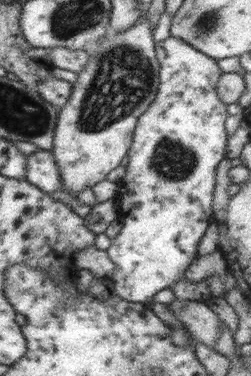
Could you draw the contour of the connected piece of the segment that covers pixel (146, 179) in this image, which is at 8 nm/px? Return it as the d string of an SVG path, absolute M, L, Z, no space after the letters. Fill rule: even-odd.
M167 37L164 41L159 41L155 47L160 69L159 69L159 88L156 92L154 101L148 106L148 109L140 114L134 133L132 134L132 143L128 153L128 164L124 177L120 181L117 194L123 198L120 201L123 226L120 233L111 240L110 247L107 249L108 255L116 264L114 275L110 278L113 283L113 291L120 298L132 303L152 303L154 295L162 289L176 283L185 275L185 271L194 261L199 253L199 243L204 237L208 226L210 225L210 217L213 213L213 197L216 185L216 167L220 161L226 156L228 132L225 128L226 118L229 116L226 111L227 105L217 96L217 83L222 71L220 70L217 60L208 57L199 49L192 47L188 42L178 39L177 37Z

